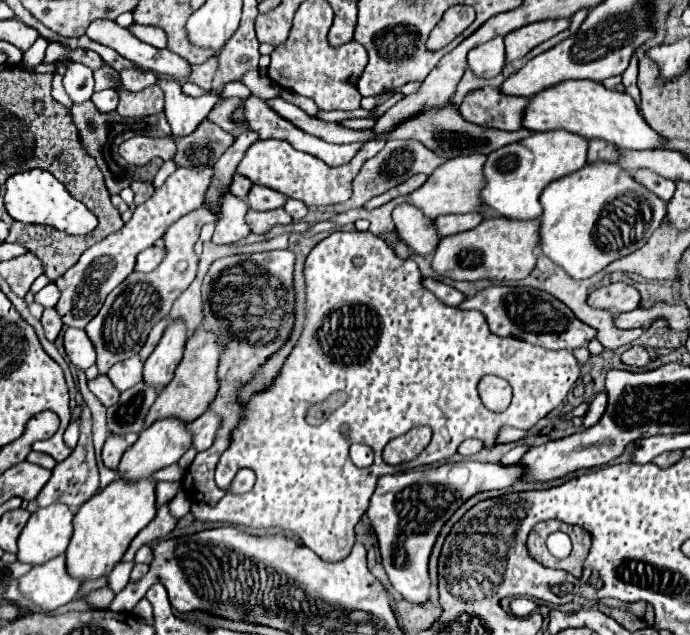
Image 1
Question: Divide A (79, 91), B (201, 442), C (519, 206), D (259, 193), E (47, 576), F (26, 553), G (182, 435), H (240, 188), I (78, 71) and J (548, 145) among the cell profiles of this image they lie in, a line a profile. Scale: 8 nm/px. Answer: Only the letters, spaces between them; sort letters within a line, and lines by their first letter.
A I
B
C J
D
E
F
G
H

